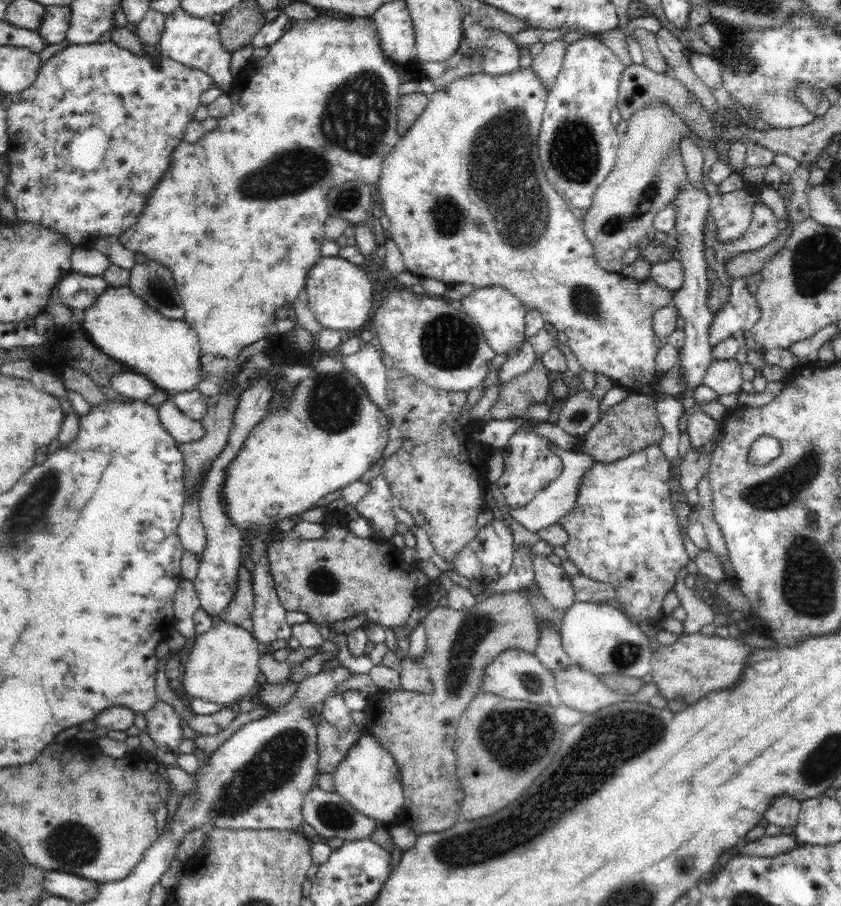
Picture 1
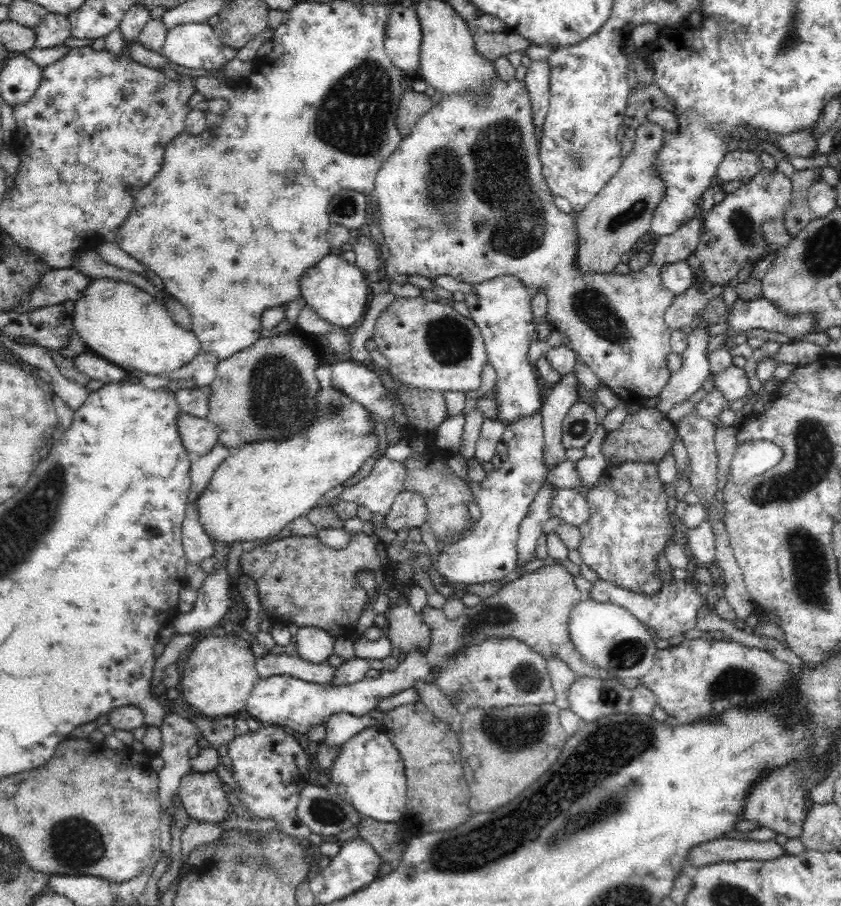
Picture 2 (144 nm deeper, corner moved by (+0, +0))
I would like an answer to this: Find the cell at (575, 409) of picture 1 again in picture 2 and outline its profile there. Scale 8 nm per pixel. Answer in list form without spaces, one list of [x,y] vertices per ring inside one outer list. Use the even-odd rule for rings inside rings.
[[[582,400],[576,402],[562,422],[562,432],[564,432],[562,446],[564,446],[564,450],[570,450],[570,448],[584,450],[584,446],[592,440],[596,430],[598,430],[596,412],[588,404],[582,404]]]

